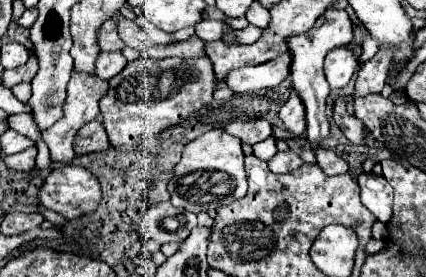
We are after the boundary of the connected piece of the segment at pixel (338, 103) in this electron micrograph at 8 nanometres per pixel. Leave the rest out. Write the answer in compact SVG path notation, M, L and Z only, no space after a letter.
M335 98L335 104L333 104L333 122L343 130L343 134L347 136L349 142L363 144L363 136L367 134L367 130L365 130L365 126L355 116L347 114L343 98Z

